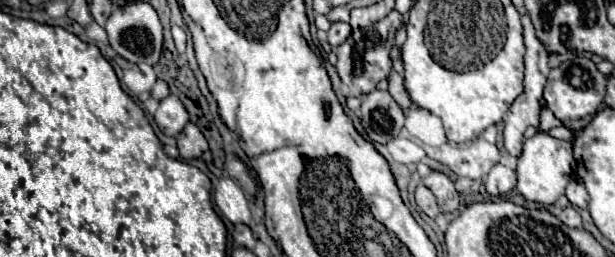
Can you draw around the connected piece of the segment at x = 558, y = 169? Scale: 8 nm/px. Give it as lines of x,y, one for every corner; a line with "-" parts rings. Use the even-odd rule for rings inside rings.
537,132
535,136
525,140
523,152
517,158
517,192
523,194
527,200
539,202
543,206
557,202
557,198
565,194
565,186
569,184
569,178
573,178
571,160
573,160
571,142
553,138
545,132

